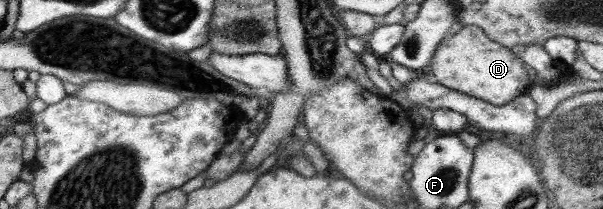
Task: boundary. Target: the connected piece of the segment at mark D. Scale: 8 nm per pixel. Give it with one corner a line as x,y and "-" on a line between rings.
465,25
447,44
439,46
431,61
431,73
437,83
495,106
503,106
527,93
533,83
531,70
511,49
499,45
476,25

